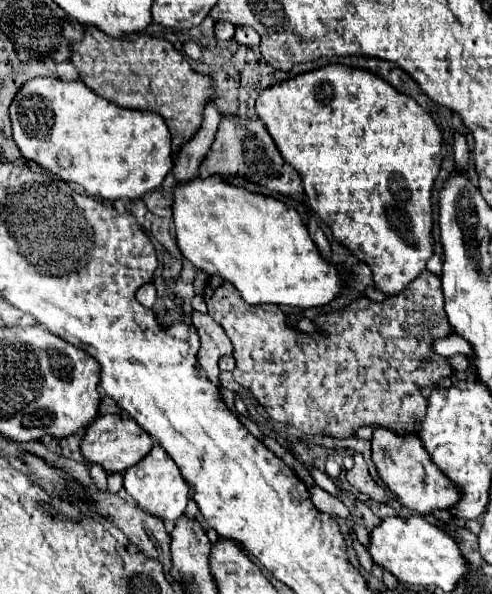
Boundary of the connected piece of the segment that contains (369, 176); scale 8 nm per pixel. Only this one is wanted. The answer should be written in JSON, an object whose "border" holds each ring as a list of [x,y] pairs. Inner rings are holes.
{"border":[[[328,63],[262,89],[254,109],[282,157],[302,175],[306,199],[314,215],[330,227],[338,243],[372,267],[376,289],[386,297],[402,293],[426,269],[432,257],[430,191],[442,163],[442,137],[432,117],[412,97],[398,93],[376,73],[340,63]]]}

